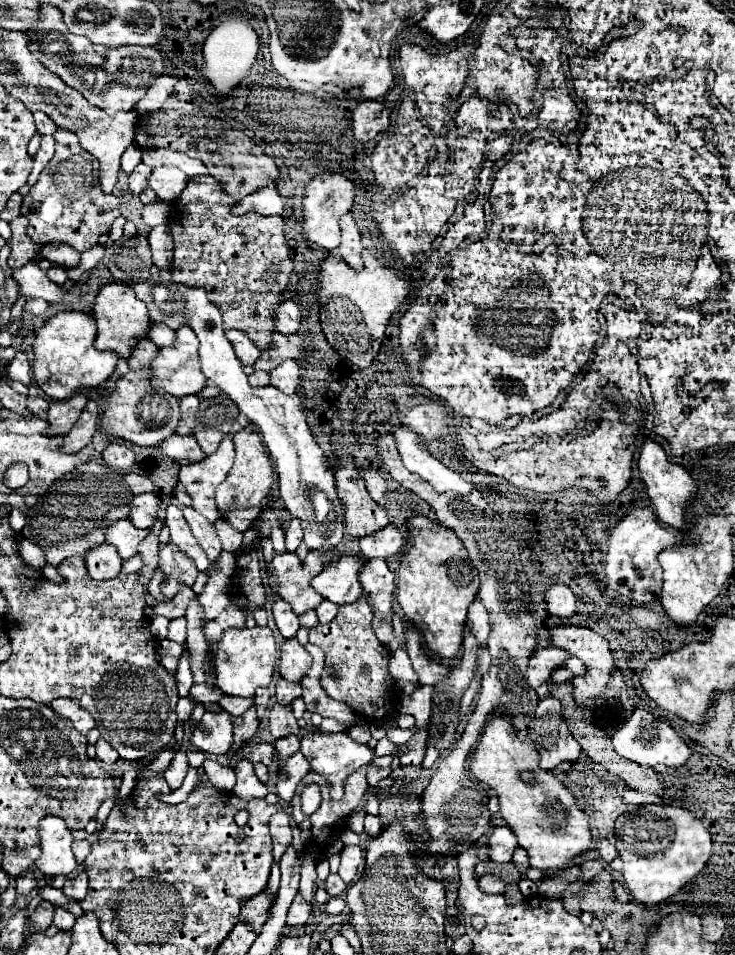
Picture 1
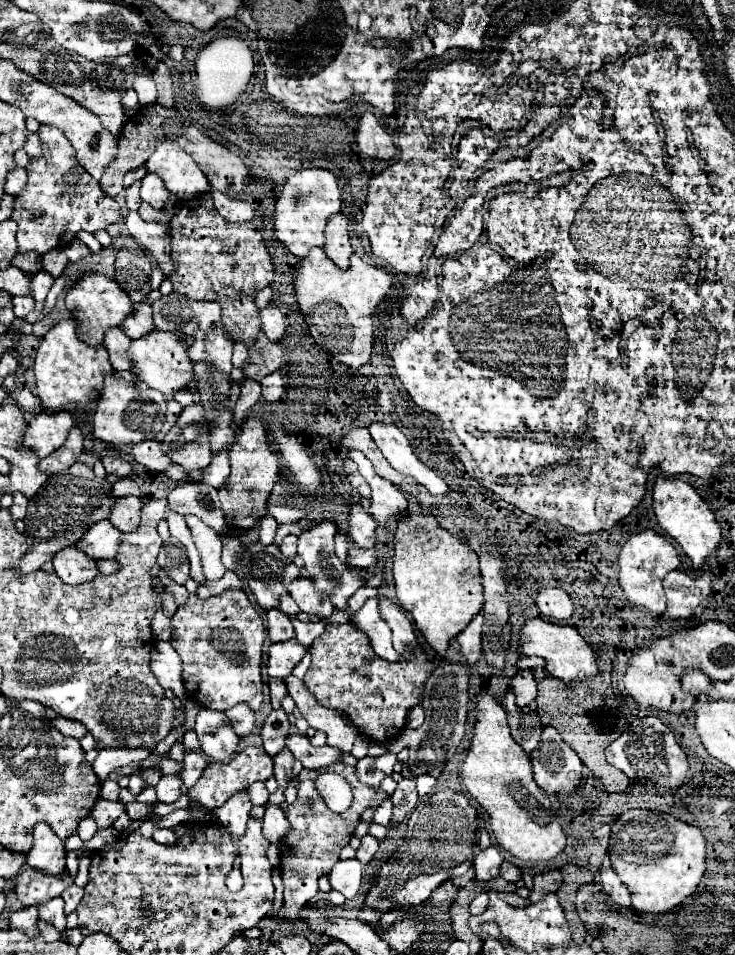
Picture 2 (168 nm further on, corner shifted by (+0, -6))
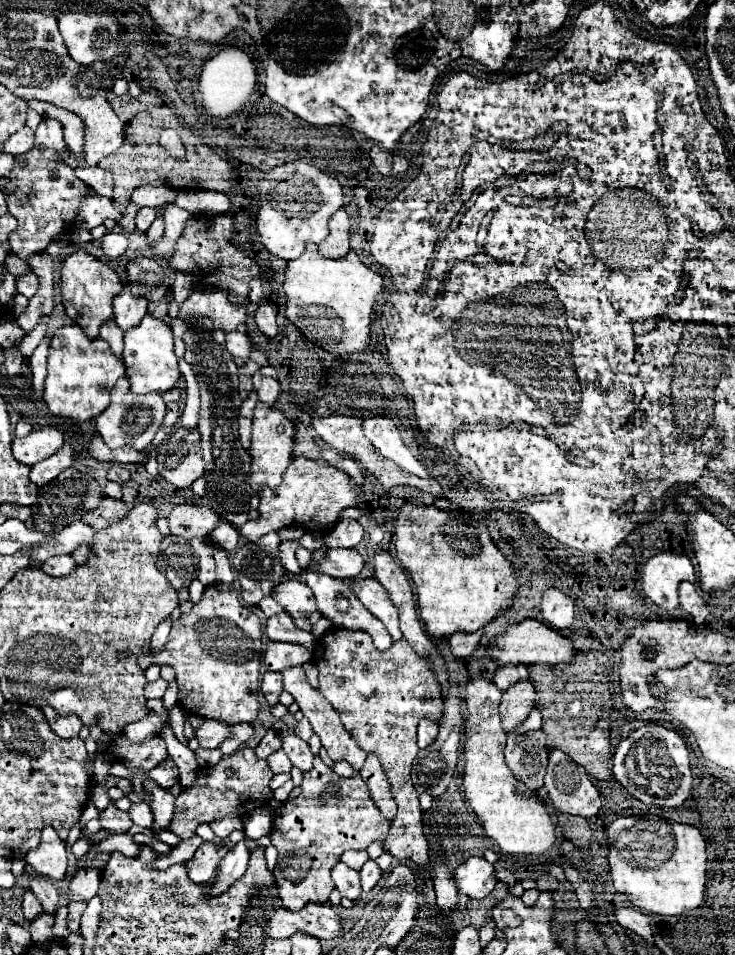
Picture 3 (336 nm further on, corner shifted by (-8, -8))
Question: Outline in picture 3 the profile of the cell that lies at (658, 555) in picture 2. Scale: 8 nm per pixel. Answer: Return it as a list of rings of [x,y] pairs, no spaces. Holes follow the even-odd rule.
[[[659,552],[643,566],[643,592],[663,610],[675,610],[679,606],[679,584],[683,580],[695,582],[695,568],[687,556],[673,554],[673,552]]]

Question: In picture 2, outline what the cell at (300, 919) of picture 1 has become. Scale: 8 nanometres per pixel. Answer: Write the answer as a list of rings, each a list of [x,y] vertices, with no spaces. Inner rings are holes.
[[[347,764],[327,766],[319,772],[317,770],[303,770],[299,774],[299,780],[301,780],[301,784],[297,790],[297,800],[293,802],[293,806],[289,806],[289,810],[285,814],[287,820],[291,822],[293,830],[285,836],[285,840],[279,846],[279,850],[281,850],[281,878],[285,884],[285,890],[283,890],[285,912],[299,912],[299,910],[303,910],[303,906],[307,906],[317,896],[317,892],[319,892],[317,878],[331,872],[331,866],[335,866],[341,848],[349,844],[349,840],[359,824],[361,812],[367,806],[379,806],[381,800],[385,798],[383,794],[379,794],[379,788],[371,788],[371,786],[365,786],[363,782],[359,782],[355,766],[347,766]],[[325,772],[341,774],[351,784],[351,790],[355,792],[351,808],[343,814],[331,812],[315,788],[315,778],[319,774],[325,774]],[[307,800],[313,802],[313,808],[307,808]]]

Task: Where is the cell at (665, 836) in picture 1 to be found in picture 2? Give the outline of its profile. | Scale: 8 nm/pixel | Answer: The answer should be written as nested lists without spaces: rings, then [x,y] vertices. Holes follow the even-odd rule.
[[[625,810],[611,828],[609,858],[621,882],[627,884],[635,910],[667,912],[693,894],[705,874],[705,836],[697,826],[663,812]]]

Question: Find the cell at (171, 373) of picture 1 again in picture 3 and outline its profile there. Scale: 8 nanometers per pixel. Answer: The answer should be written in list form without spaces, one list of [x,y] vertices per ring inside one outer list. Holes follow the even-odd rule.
[[[145,316],[135,328],[125,332],[123,342],[125,342],[123,362],[127,366],[127,378],[131,384],[131,392],[135,394],[167,392],[177,386],[181,372],[177,368],[177,356],[173,352],[173,332],[163,320]]]

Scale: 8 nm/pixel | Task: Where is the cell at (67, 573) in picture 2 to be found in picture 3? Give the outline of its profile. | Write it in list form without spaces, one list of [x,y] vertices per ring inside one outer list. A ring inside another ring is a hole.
[[[53,556],[51,560],[41,562],[41,568],[49,576],[67,576],[75,568],[75,560],[71,556]]]

